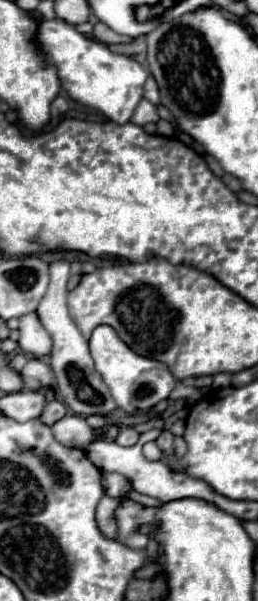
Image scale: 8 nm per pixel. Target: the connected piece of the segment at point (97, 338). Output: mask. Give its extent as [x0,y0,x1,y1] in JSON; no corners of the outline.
[90,324,174,414]

